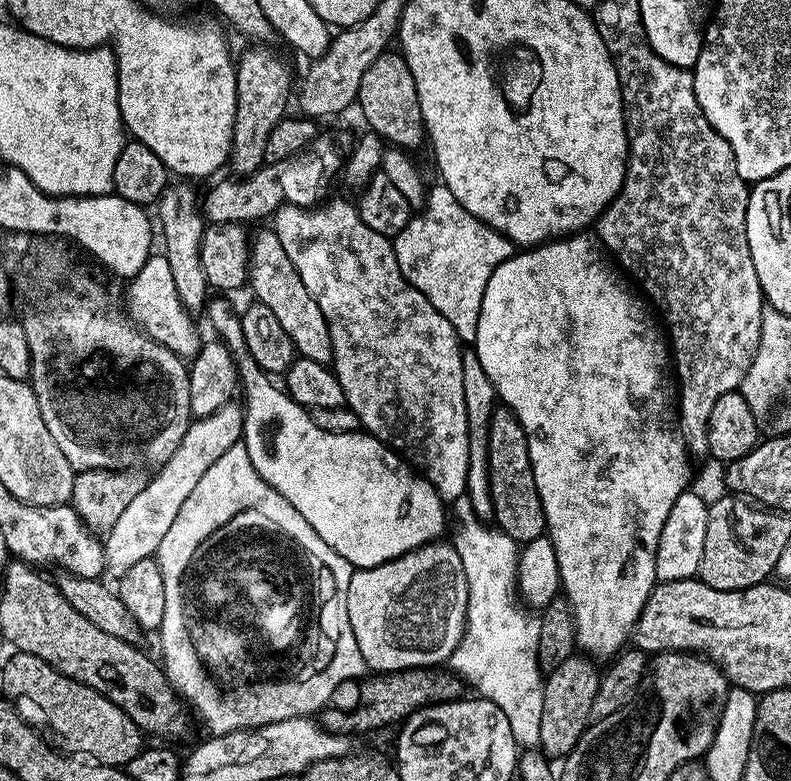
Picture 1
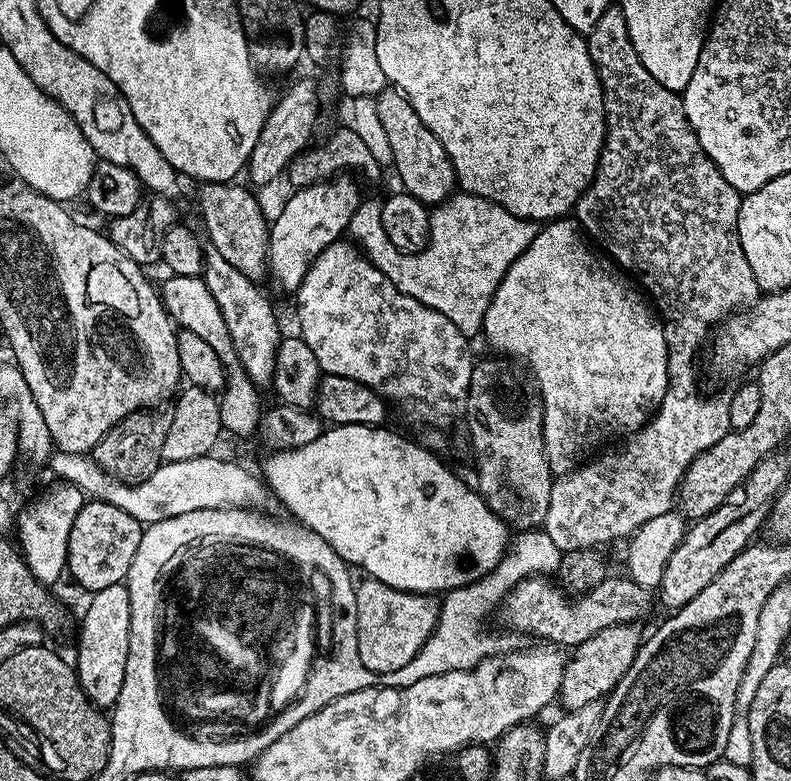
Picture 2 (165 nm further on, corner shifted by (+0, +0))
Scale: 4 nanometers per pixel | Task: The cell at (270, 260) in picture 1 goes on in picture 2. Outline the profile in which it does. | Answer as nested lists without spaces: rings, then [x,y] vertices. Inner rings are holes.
[[[240,182],[226,184],[201,183],[196,192],[196,200],[200,203],[200,220],[208,231],[207,243],[234,270],[242,270],[246,278],[257,282],[269,275],[268,268],[268,234],[270,220],[264,217],[260,204],[240,185]]]

